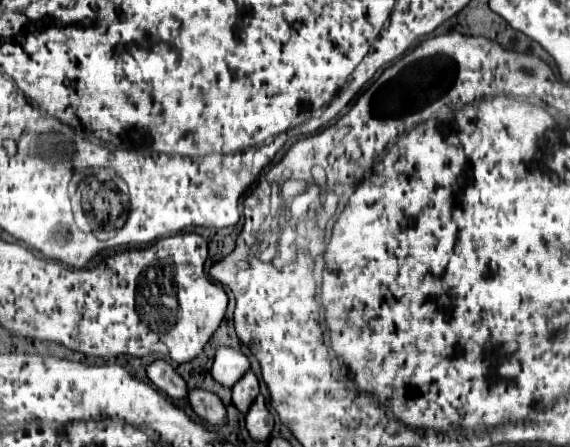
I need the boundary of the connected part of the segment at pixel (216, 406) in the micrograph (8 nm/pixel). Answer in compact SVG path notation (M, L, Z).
M194 388L188 392L188 400L190 400L190 406L192 410L204 418L204 422L208 426L220 426L220 424L226 424L226 410L224 410L224 404L222 400L208 392L208 390L202 390L202 388Z

